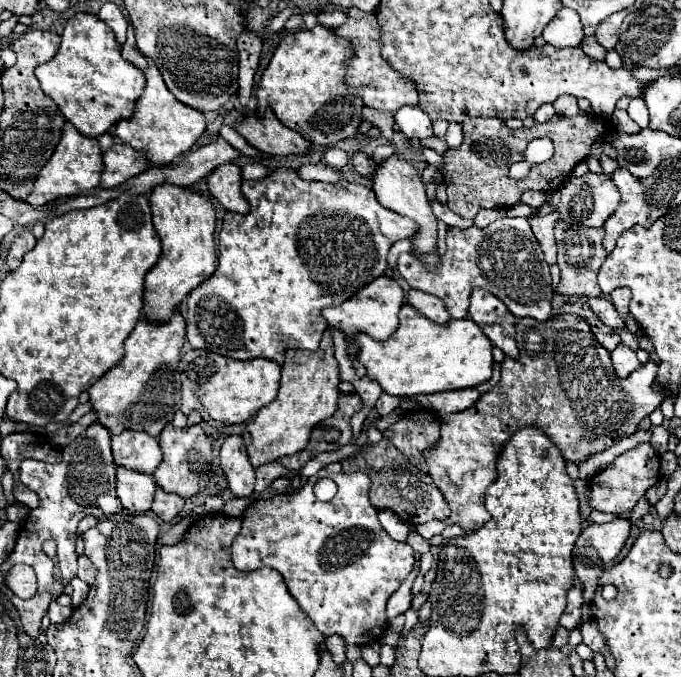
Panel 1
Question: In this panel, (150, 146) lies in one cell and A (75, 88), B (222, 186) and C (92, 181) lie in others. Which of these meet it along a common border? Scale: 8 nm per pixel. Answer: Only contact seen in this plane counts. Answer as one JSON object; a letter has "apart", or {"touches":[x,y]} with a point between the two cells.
{"A":{"touches":[142,91]},"B":"apart","C":"apart"}

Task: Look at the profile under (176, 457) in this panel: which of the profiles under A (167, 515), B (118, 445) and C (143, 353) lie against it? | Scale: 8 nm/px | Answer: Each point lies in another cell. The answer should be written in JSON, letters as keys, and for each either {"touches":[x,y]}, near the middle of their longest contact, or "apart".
{"A":{"touches":[172,492]},"B":{"touches":[161,455]},"C":{"touches":[162,429]}}

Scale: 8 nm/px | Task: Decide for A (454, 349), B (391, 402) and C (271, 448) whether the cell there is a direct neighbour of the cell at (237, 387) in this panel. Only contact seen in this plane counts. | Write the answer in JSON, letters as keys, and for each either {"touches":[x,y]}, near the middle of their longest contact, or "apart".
{"A":"apart","B":"apart","C":{"touches":[272,399]}}

